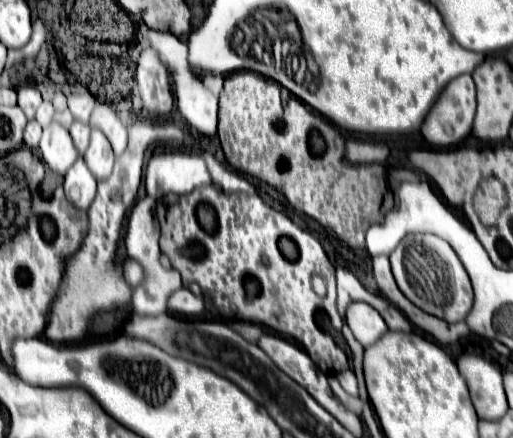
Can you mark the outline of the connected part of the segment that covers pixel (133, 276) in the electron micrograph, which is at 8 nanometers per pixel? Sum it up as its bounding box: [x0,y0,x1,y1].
[123,258,143,288]

